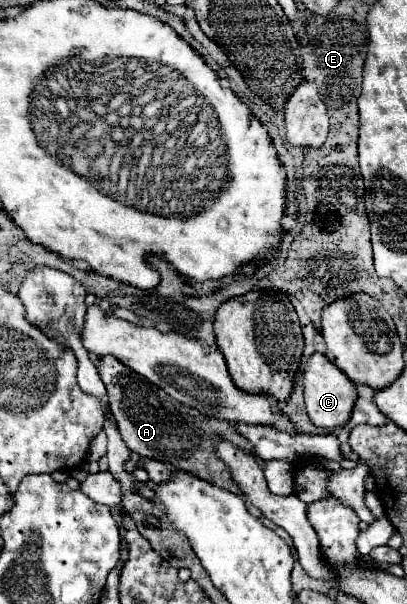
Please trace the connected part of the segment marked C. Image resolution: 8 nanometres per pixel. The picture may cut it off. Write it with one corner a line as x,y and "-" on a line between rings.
315,353
309,359
309,363
305,365
303,377
305,377
303,379
303,385
305,385
305,405
307,405
307,413
309,413
311,421
317,427
323,427
323,429
343,427
349,421
353,405
355,405
355,399
357,399
357,389
349,381
349,377
345,377
343,371
337,365
333,365
321,353

